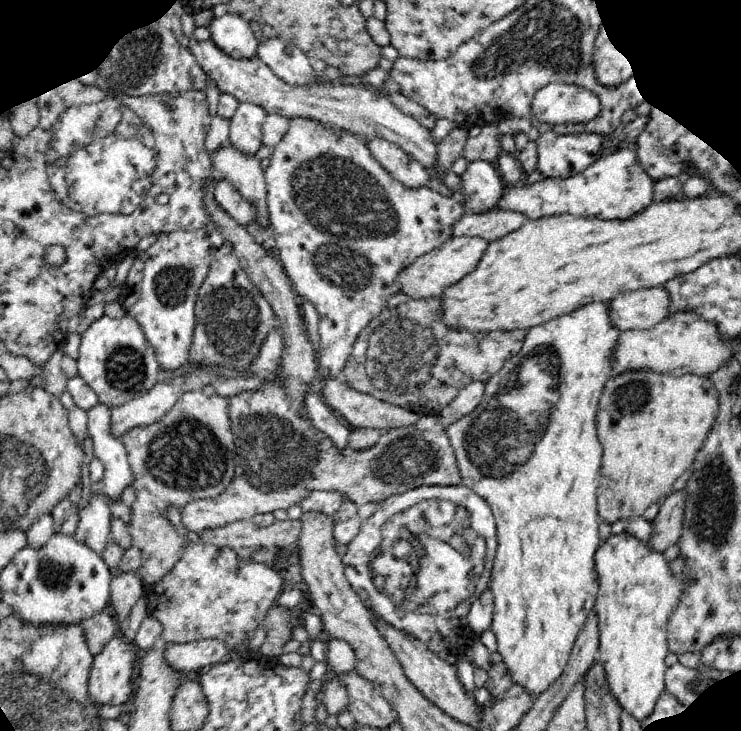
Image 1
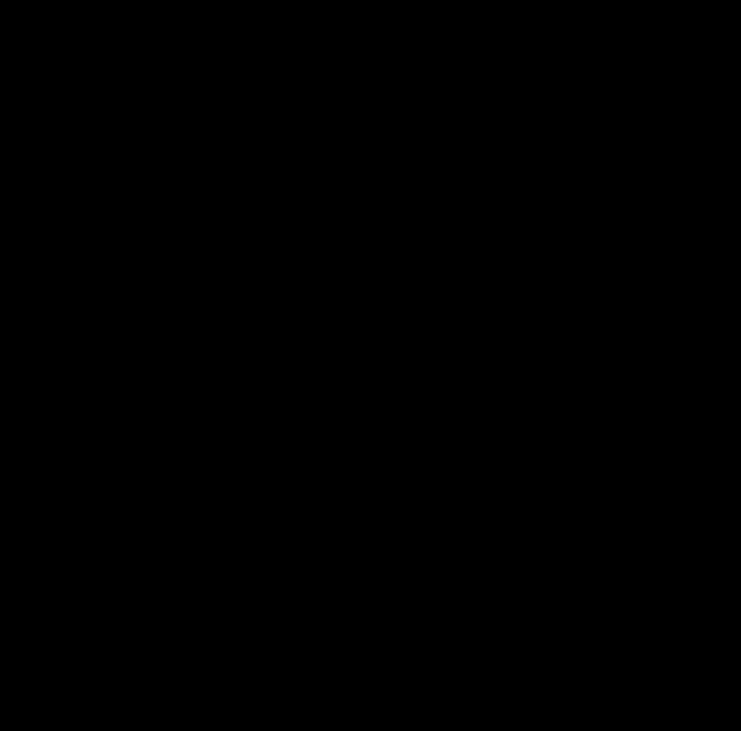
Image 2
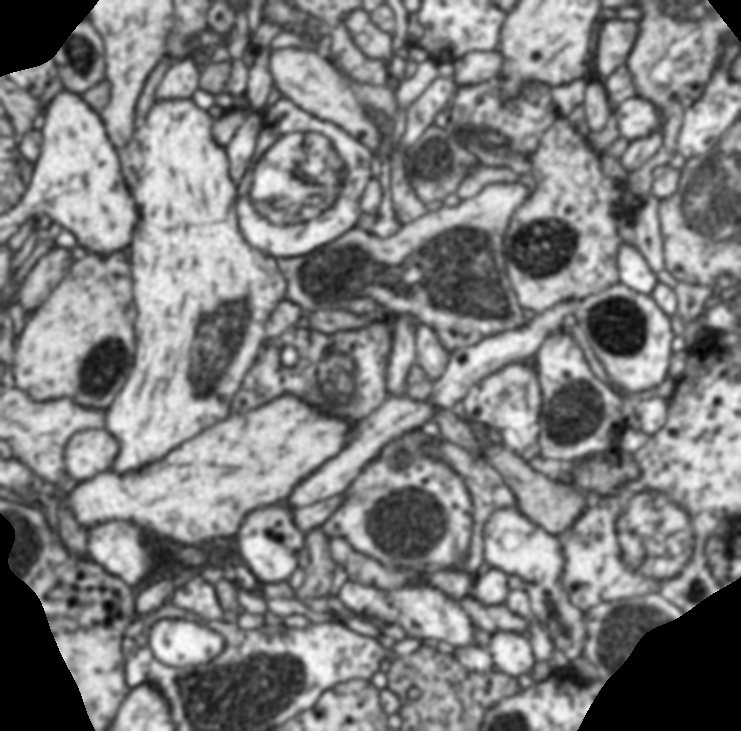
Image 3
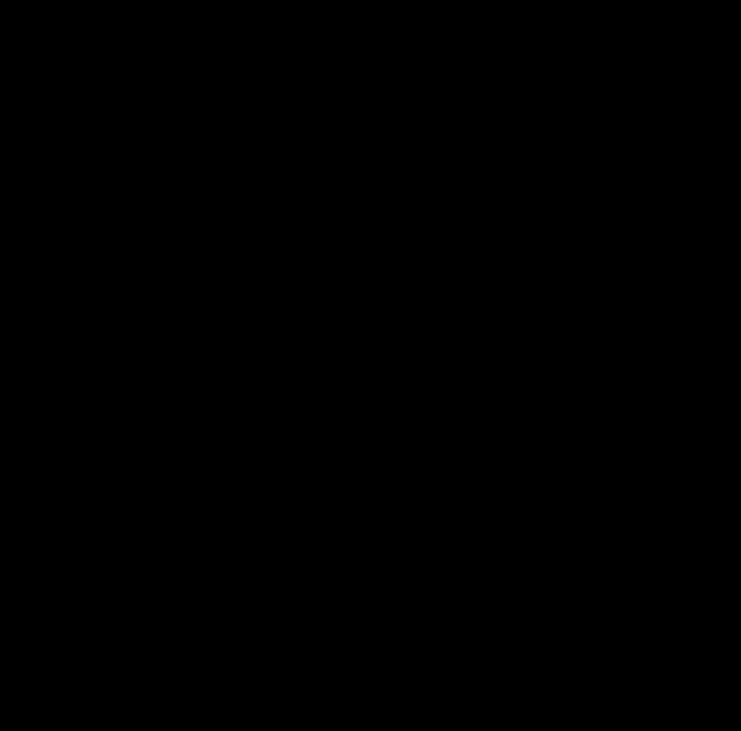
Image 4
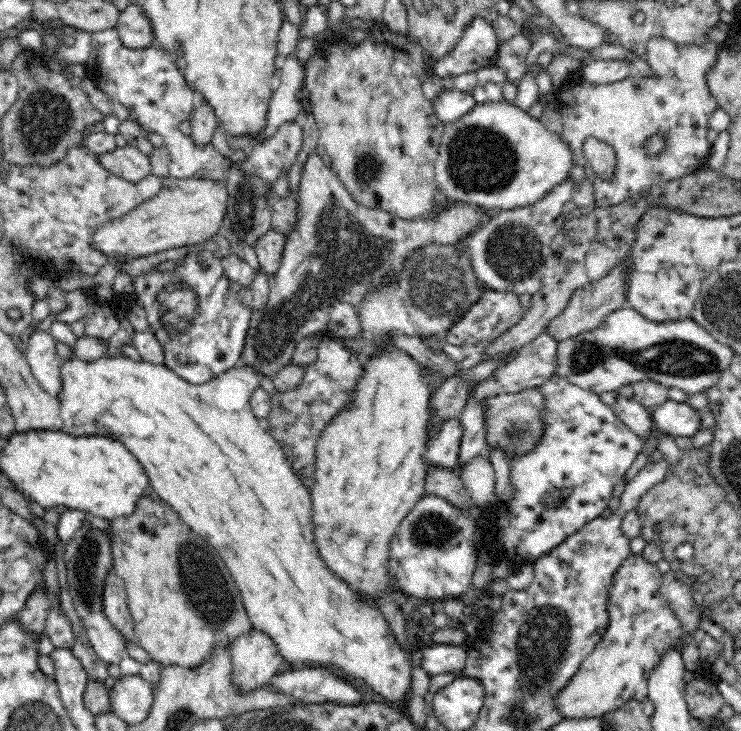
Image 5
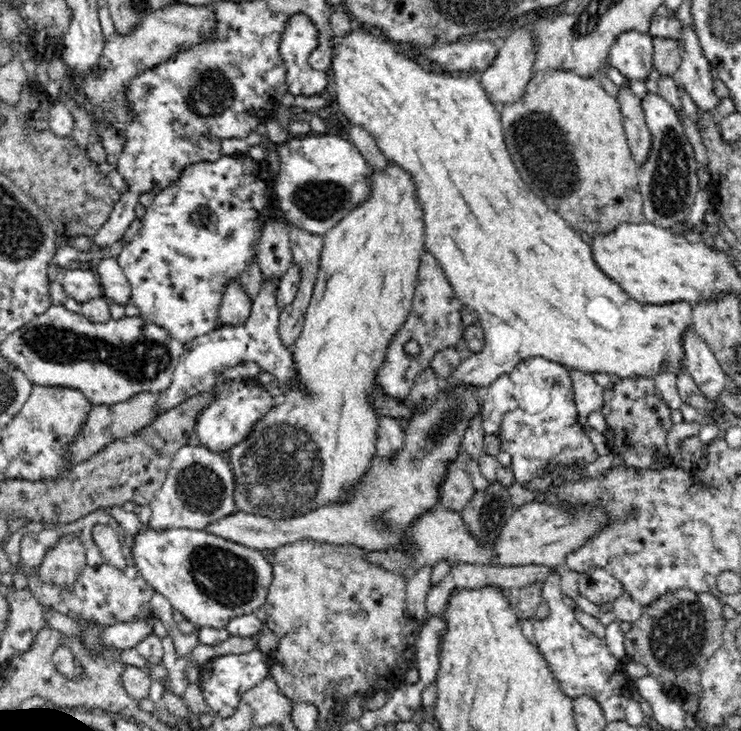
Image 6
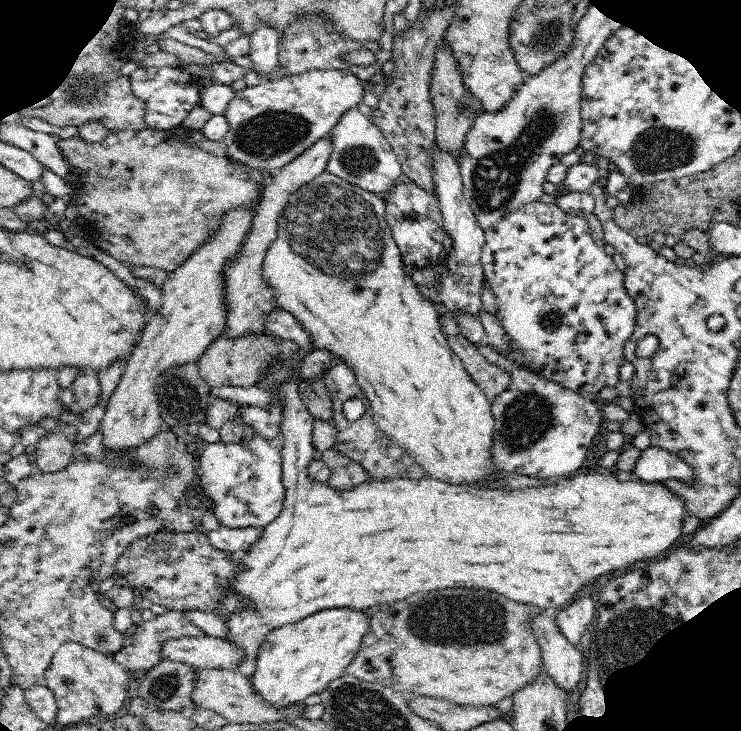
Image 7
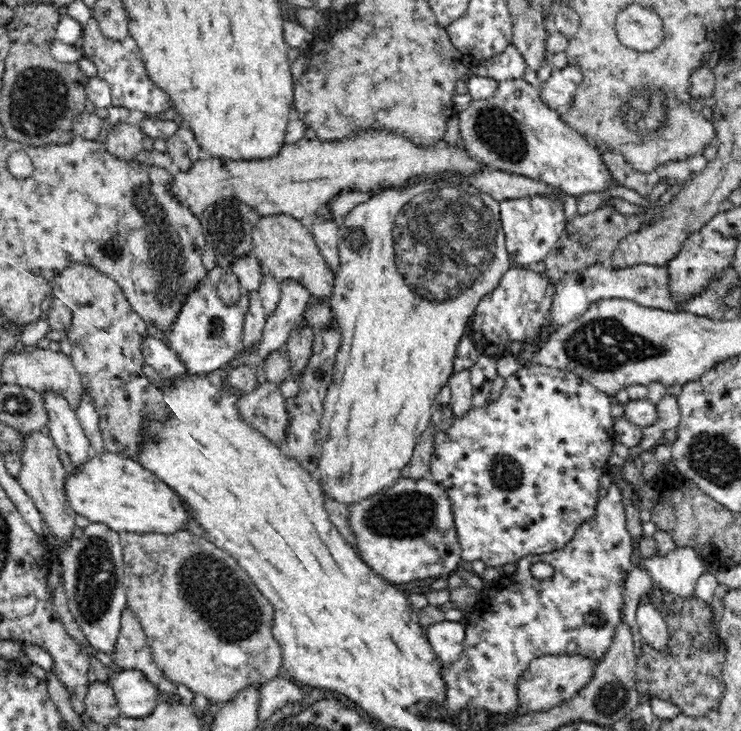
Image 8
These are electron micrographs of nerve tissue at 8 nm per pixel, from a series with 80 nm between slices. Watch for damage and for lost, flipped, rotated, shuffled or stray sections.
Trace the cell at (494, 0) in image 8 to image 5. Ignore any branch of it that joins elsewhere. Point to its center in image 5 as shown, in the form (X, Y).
(478, 49)

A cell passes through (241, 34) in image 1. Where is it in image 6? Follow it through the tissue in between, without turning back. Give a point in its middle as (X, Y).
(81, 285)

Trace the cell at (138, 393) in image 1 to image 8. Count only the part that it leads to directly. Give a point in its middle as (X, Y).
(514, 131)

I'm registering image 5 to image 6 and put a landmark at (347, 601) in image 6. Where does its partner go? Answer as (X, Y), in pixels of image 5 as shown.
(367, 134)

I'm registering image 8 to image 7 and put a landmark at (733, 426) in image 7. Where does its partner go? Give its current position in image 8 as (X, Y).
(521, 680)

